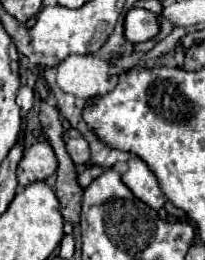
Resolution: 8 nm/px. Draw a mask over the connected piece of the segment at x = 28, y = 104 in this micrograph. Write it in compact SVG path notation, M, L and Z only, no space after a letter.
M22 87L22 89L18 91L16 103L18 103L18 107L20 107L24 113L28 113L28 111L32 109L32 103L34 103L34 93L32 93L32 89L30 89L30 87Z

